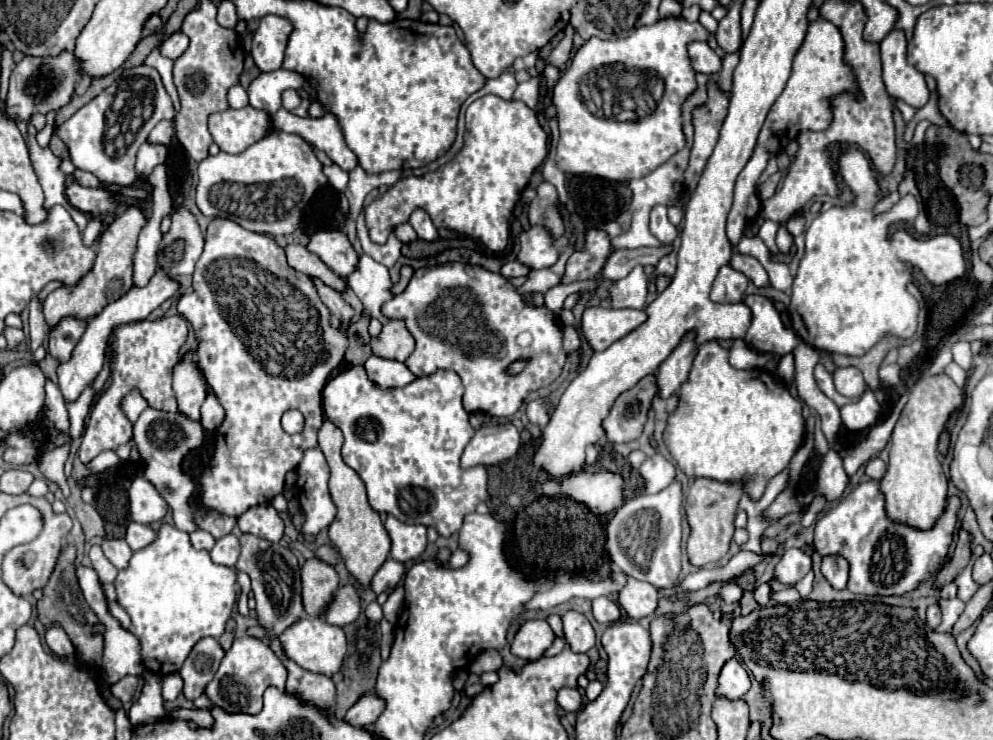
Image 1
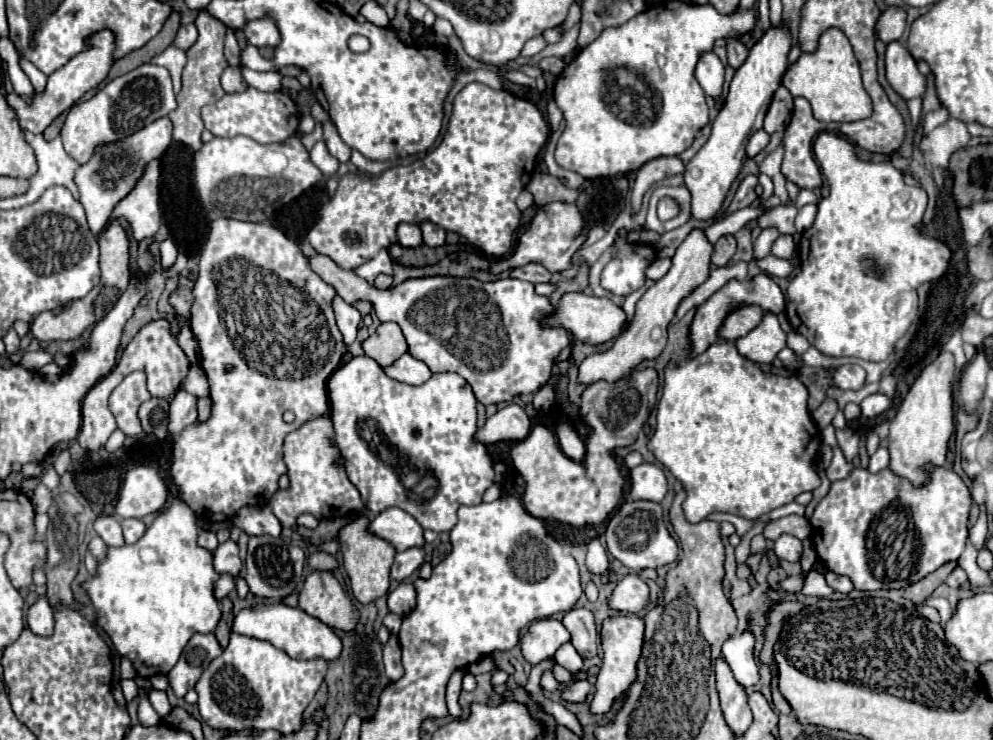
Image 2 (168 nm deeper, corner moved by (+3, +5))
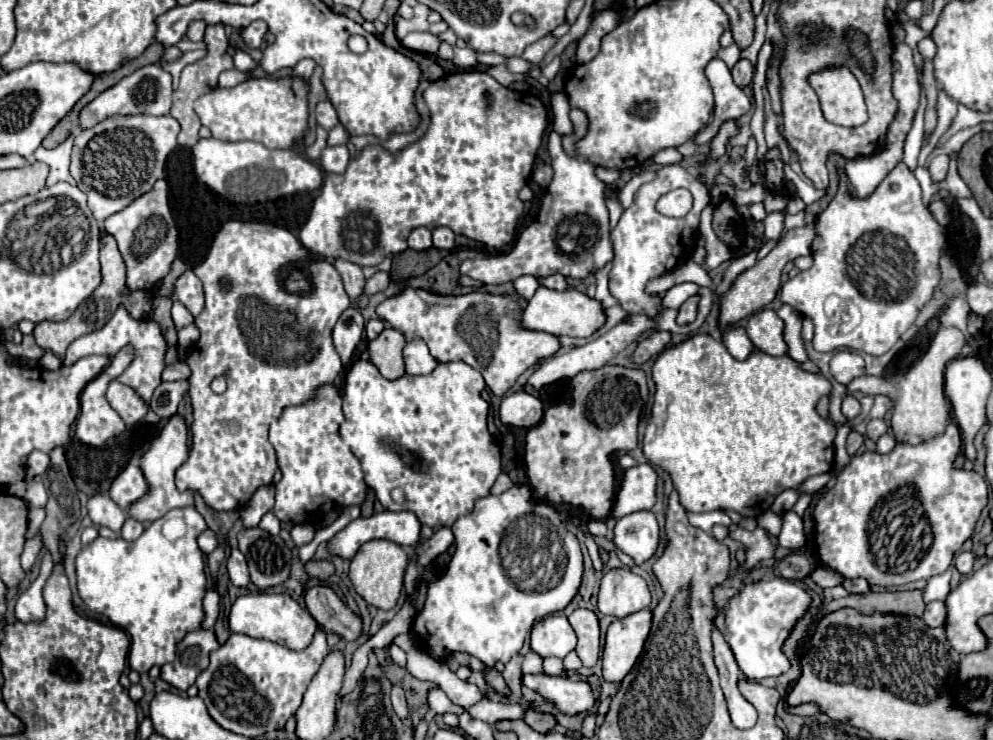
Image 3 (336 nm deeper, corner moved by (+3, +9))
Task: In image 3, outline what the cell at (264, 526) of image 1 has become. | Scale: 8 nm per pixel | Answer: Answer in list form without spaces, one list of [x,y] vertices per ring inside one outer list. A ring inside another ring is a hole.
[[[268,511],[268,513],[262,517],[262,521],[260,521],[258,527],[264,529],[264,531],[268,531],[268,533],[272,533],[272,535],[278,535],[278,531],[280,531],[280,521],[276,519],[276,515],[274,515],[272,511]]]

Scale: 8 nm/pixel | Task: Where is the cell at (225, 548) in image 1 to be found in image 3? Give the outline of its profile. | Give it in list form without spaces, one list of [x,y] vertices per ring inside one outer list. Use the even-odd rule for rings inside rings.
[[[232,549],[232,555],[228,559],[228,575],[230,575],[230,581],[236,587],[246,587],[250,583],[246,559],[244,559],[244,555],[238,549]]]

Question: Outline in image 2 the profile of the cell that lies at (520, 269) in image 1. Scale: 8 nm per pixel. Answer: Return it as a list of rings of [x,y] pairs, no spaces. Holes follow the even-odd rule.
[[[528,263],[520,269],[510,269],[510,275],[516,277],[516,279],[530,281],[530,283],[546,283],[552,277],[552,273],[548,269],[544,269],[542,265],[538,265],[538,263]]]

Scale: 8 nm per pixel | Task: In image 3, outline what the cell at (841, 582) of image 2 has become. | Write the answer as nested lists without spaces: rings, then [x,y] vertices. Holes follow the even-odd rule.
[[[846,579],[846,581],[844,581],[844,587],[846,587],[850,593],[860,593],[860,595],[872,593],[872,587],[870,587],[868,581],[864,581],[864,579]]]

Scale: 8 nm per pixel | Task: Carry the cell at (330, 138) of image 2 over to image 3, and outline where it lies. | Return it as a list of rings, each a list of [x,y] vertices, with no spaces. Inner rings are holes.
[[[338,145],[338,147],[326,147],[322,151],[322,157],[320,157],[320,165],[326,173],[344,173],[344,169],[348,167],[348,159],[350,159],[350,153],[346,149],[346,145]]]

